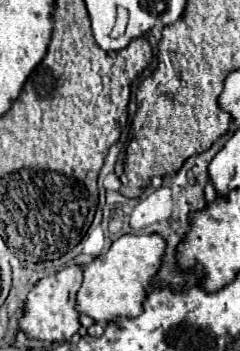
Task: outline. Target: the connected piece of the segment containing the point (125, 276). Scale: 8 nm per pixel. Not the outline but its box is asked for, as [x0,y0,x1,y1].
[78,233,166,323]

